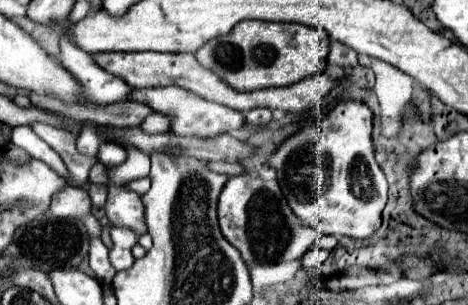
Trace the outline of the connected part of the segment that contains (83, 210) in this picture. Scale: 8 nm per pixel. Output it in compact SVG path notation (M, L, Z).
M66 186L60 193L52 197L50 213L60 219L78 219L86 227L90 237L100 237L102 227L91 212L92 204L89 195L82 195L82 191L72 186Z

